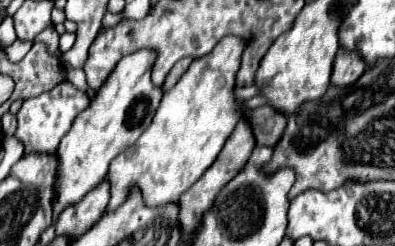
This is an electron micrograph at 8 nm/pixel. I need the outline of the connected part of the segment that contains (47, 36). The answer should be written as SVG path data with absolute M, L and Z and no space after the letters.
M49 26L49 28L46 28L43 32L41 32L41 34L38 34L35 37L34 42L43 41L48 47L49 54L60 58L62 52L58 48L59 37L60 35L56 32L54 26Z

